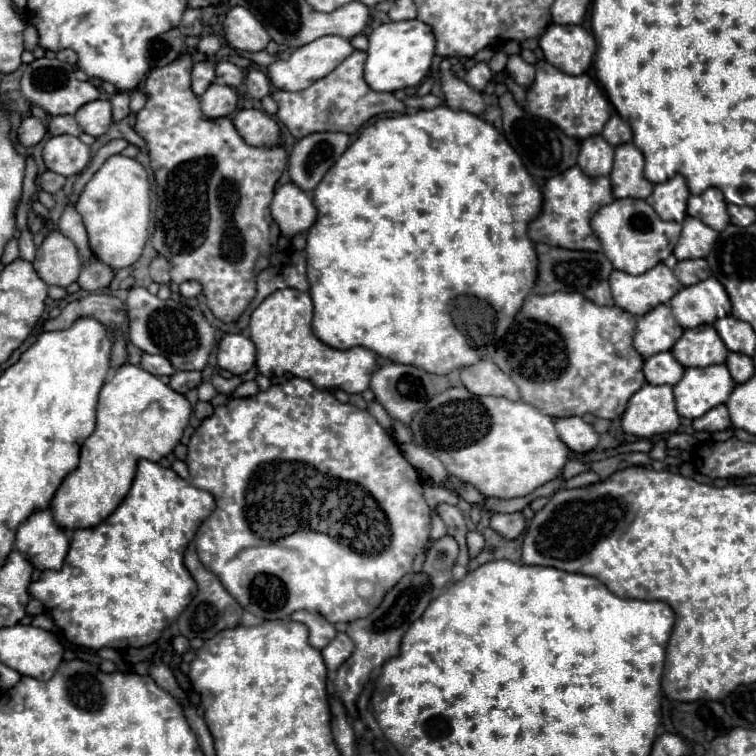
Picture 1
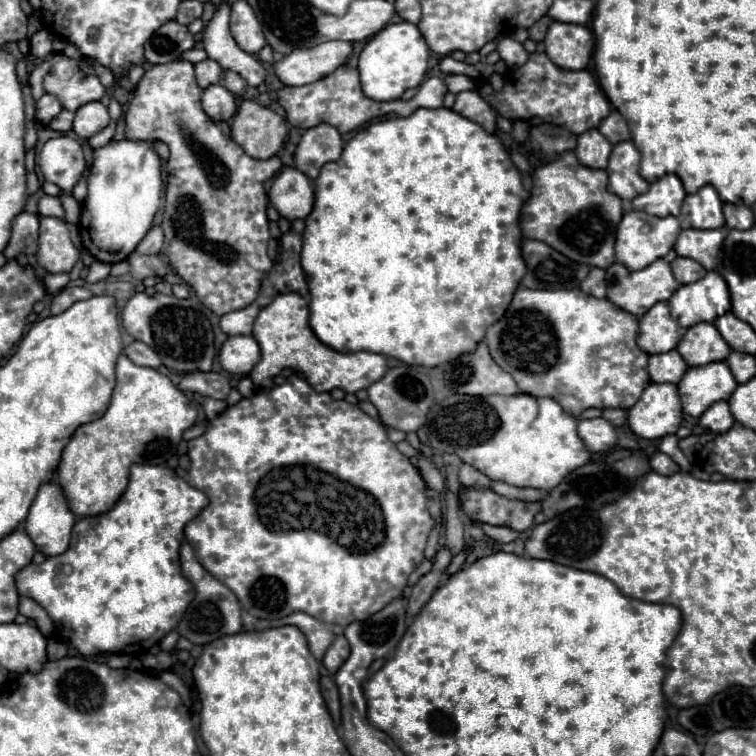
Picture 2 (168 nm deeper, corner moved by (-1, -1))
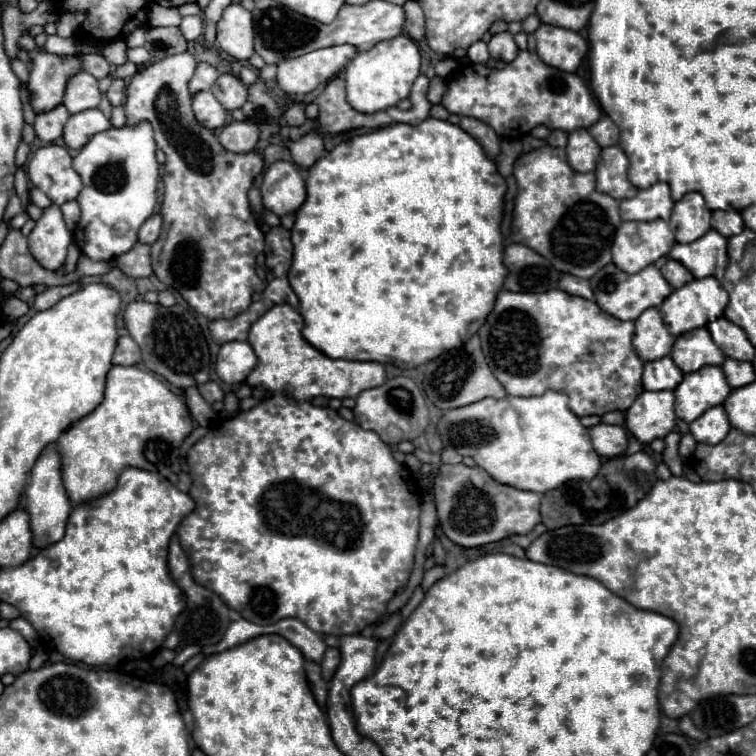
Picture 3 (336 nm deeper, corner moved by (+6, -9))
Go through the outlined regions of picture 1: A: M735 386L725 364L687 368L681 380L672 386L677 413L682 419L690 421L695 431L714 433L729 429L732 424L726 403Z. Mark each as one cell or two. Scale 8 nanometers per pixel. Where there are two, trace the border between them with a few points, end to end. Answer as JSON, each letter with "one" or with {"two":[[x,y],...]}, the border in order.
{"A":{"two":[[725,405],[718,403],[690,421]]}}

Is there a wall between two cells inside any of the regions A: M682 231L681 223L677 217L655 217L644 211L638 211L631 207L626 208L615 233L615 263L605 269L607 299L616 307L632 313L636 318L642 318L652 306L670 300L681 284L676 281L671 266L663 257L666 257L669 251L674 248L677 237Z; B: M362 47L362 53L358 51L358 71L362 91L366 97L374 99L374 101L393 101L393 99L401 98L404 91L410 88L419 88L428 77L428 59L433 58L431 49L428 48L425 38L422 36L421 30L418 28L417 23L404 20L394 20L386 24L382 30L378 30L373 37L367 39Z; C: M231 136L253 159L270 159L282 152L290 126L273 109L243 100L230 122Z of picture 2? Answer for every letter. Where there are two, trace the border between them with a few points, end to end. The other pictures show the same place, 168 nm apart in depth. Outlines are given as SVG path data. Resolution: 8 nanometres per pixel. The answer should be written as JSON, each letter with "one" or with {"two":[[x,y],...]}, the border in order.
{"A":{"two":[[662,258],[654,260],[643,268],[632,270],[620,262],[615,262]]},"B":"one","C":"one"}

